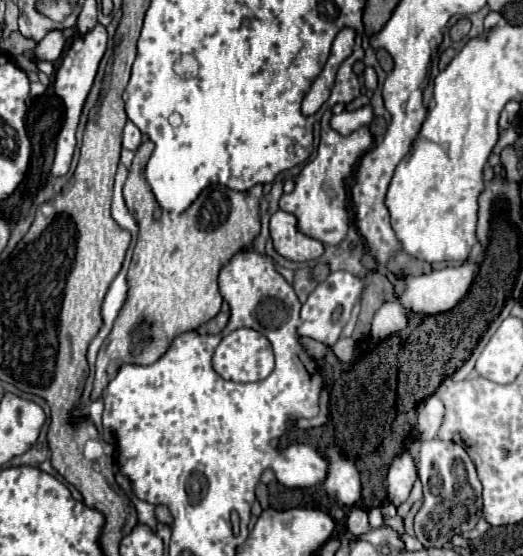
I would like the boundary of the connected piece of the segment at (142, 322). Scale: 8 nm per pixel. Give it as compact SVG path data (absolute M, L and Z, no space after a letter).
M149 140L141 142L123 188L125 204L129 214L137 220L139 236L129 266L129 298L119 312L119 318L115 320L113 332L99 350L91 400L101 398L111 378L115 378L119 372L119 366L157 362L177 334L191 332L217 316L223 302L217 288L219 270L239 248L249 246L261 228L261 184L255 186L255 190L249 194L211 186L203 190L183 214L161 220L161 210L143 174L151 150L153 144Z

